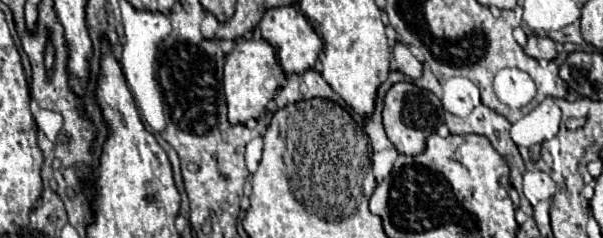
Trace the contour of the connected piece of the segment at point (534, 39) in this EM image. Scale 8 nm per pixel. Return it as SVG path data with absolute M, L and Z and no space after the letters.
M531 34L525 46L525 52L535 58L535 60L555 60L557 58L557 48L551 38L541 38Z

